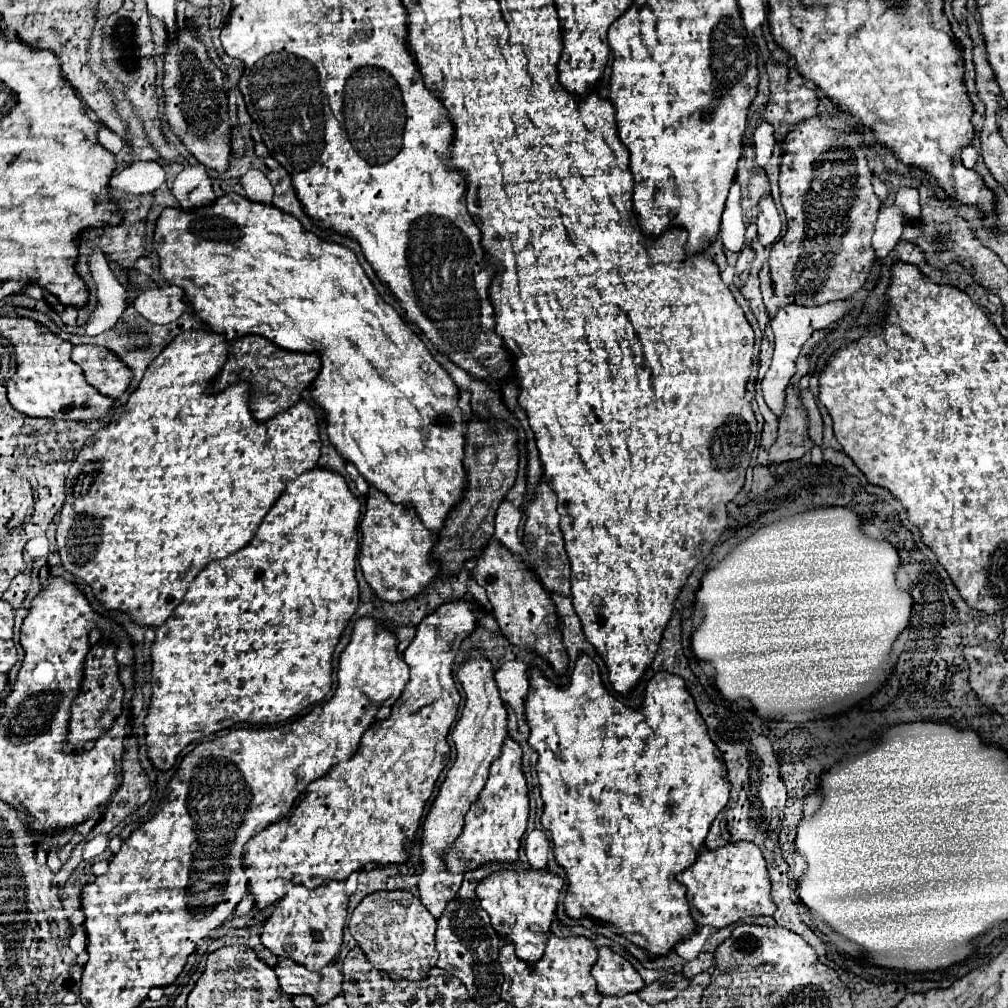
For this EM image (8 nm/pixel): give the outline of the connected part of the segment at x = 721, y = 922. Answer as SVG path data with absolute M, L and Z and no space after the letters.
M734 842L716 850L706 850L698 860L676 876L688 888L692 898L692 916L696 926L724 928L742 916L774 914L776 906L770 898L770 876L760 848L752 842Z

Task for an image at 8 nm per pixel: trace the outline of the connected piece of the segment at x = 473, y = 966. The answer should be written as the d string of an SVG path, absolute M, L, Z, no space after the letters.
M456 898L448 902L448 908L444 910L444 916L440 916L436 928L436 950L440 954L436 966L460 978L468 988L470 996L484 1006L500 1000L500 986L504 978L498 964L498 948L500 936L492 928L490 916L482 910L478 900Z

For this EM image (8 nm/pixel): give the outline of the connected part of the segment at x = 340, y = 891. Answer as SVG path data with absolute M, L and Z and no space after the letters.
M324 882L316 888L294 886L276 904L272 916L262 926L262 944L278 958L292 958L310 970L320 970L338 954L342 946L342 930L348 916L350 896L344 882Z

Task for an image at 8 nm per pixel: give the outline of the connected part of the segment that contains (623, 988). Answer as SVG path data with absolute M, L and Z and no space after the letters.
M598 948L598 960L592 966L592 976L598 982L598 992L602 994L626 994L638 992L644 986L644 980L636 968L612 948Z

